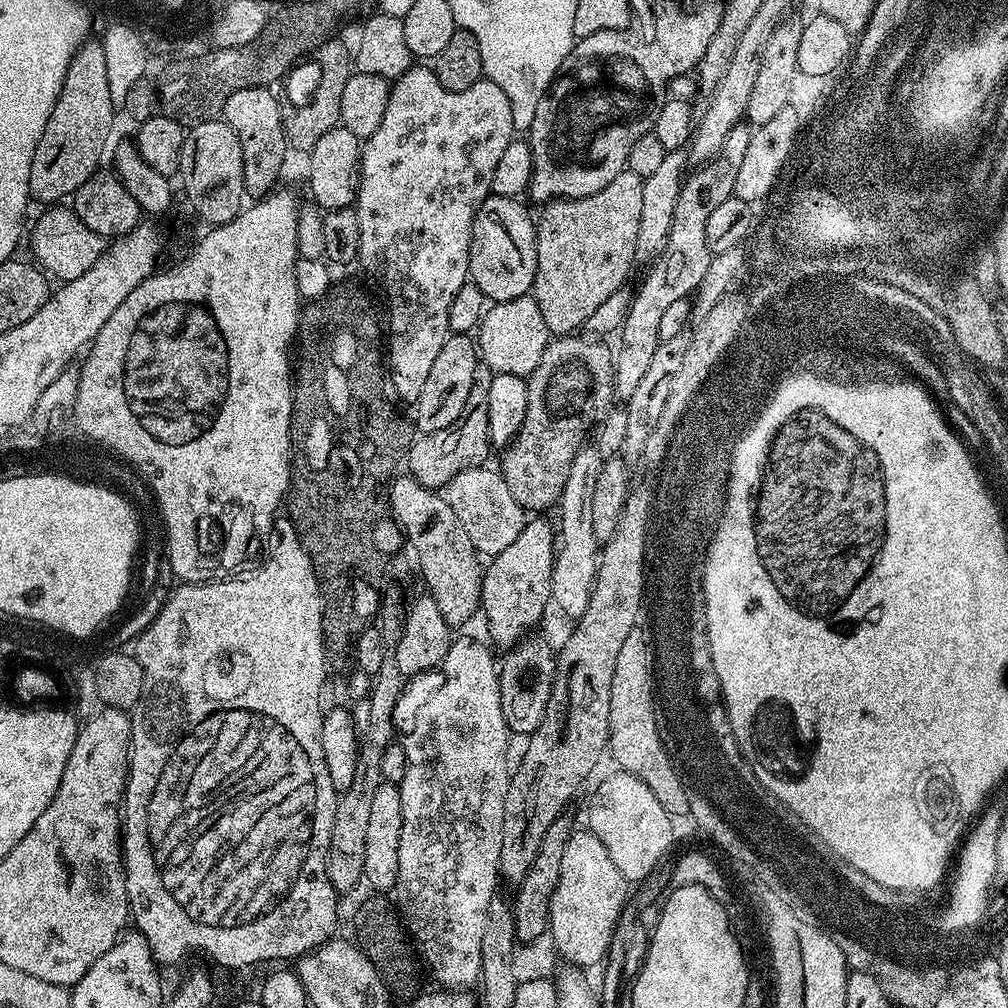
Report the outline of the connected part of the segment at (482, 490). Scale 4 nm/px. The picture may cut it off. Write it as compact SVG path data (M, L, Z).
M480 465L456 474L444 488L444 497L454 509L467 531L474 548L486 558L497 556L522 534L528 516L526 510L510 493L503 475L492 467Z

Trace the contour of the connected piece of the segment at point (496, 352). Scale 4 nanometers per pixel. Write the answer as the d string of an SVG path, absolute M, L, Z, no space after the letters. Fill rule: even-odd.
M530 294L519 296L513 300L501 300L493 303L480 320L478 329L479 359L494 374L497 372L518 374L526 378L534 370L534 366L538 366L538 362L542 362L542 354L546 350L549 339L550 333L546 321L542 319L542 310L538 310L538 302Z

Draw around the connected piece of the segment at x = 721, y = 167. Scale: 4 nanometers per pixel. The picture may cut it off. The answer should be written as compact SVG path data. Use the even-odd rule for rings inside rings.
M747 123L736 124L734 130L726 134L726 142L722 142L720 153L701 163L697 167L700 169L681 183L670 234L664 247L647 265L648 273L645 274L640 289L635 289L624 324L618 331L620 345L615 345L612 361L612 387L617 401L627 402L634 394L638 382L642 382L642 377L646 375L646 370L654 359L654 350L658 350L660 345L662 313L674 302L691 297L691 292L707 278L708 268L713 267L713 253L708 249L706 240L706 220L722 202L734 195L734 178L738 178L742 154L746 154L746 146L750 146L751 137L752 132Z

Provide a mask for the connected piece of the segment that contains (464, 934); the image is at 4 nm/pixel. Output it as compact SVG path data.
M461 634L449 643L448 652L444 656L442 665L444 681L429 694L428 700L421 702L420 709L416 712L416 721L413 722L408 737L403 737L402 740L406 750L406 778L402 778L402 782L398 786L402 798L402 838L398 842L398 878L394 889L394 904L419 959L423 961L426 968L426 963L428 963L433 978L440 983L437 985L444 990L468 990L479 981L480 967L482 966L482 934L486 934L486 910L490 910L490 902L497 895L496 880L498 881L500 876L502 818L504 817L510 779L510 764L508 768L510 731L503 714L502 698L500 697L498 660L492 657L491 650L493 651L485 641L472 639Z

